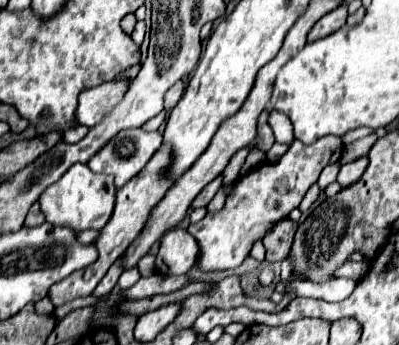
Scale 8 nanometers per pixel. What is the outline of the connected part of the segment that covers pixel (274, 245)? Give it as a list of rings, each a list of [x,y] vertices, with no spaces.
[[[284,218],[282,222],[278,222],[270,230],[270,234],[266,234],[262,244],[266,248],[266,260],[268,262],[278,262],[278,260],[284,260],[288,256],[292,242],[294,242],[296,228],[298,228],[296,222],[292,222],[290,218]]]

